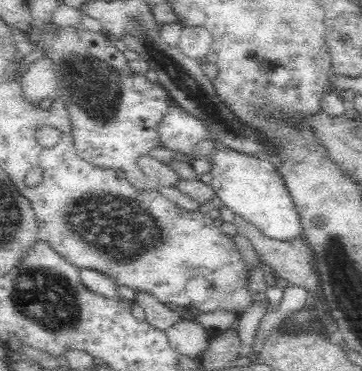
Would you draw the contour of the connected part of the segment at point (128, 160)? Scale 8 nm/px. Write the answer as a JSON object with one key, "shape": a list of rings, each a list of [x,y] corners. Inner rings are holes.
{"shape":[[[32,21],[26,31],[26,39],[34,45],[34,49],[40,49],[44,55],[44,61],[50,61],[54,75],[56,93],[54,99],[62,101],[64,111],[68,113],[68,127],[72,135],[72,143],[76,149],[76,155],[84,161],[88,161],[94,167],[100,169],[112,169],[112,171],[124,171],[126,181],[130,181],[134,187],[144,189],[150,185],[148,175],[140,167],[140,161],[150,155],[152,149],[162,147],[162,135],[160,125],[164,117],[170,115],[170,109],[176,107],[170,93],[164,85],[158,81],[152,83],[146,79],[146,75],[132,71],[124,51],[120,51],[116,45],[110,43],[108,33],[92,33],[84,27],[62,27],[54,21]]]}

